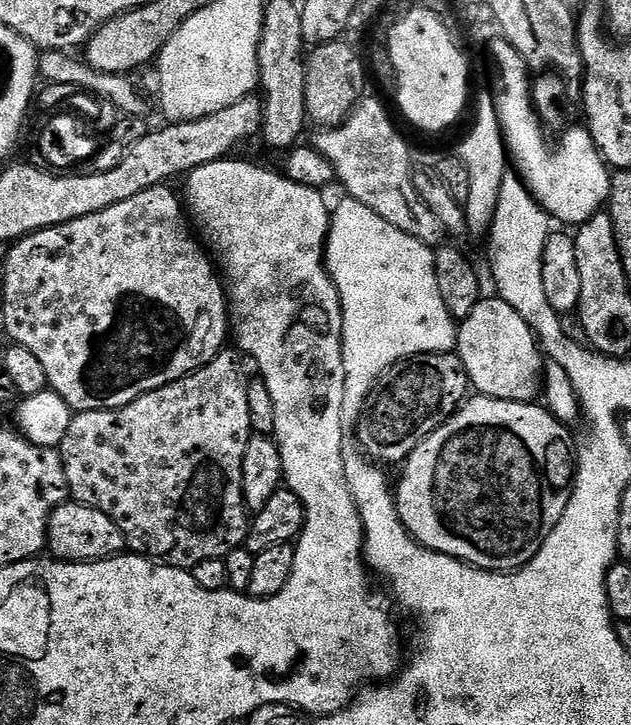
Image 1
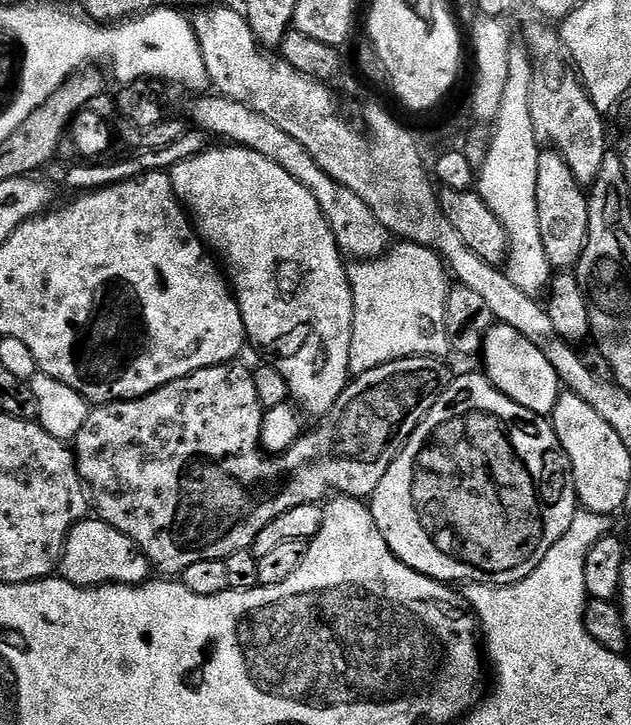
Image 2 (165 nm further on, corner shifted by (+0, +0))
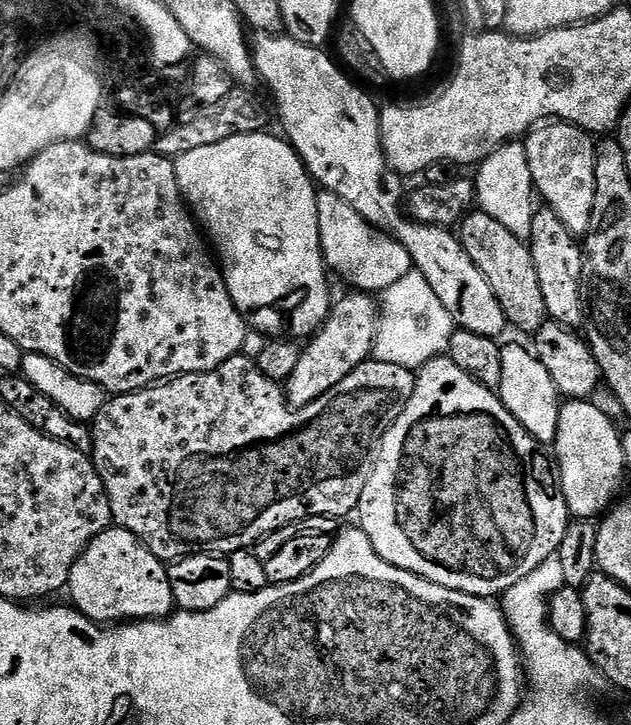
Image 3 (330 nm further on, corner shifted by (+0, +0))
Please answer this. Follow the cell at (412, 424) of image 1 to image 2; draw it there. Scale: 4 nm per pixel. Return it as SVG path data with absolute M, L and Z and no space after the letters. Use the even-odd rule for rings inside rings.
M408 356L404 360L395 360L389 364L384 364L380 368L375 368L369 372L359 373L358 380L361 380L364 384L372 384L369 386L365 392L360 392L352 401L347 403L335 404L328 415L323 417L319 421L320 424L312 433L301 435L300 439L295 440L290 446L290 450L279 454L266 454L264 449L260 446L260 427L262 426L262 418L264 417L265 409L260 407L260 399L258 398L258 390L254 390L254 378L252 377L253 369L243 368L240 365L240 362L229 362L227 364L219 364L218 366L210 366L206 370L198 370L194 374L190 374L186 378L181 380L175 380L170 382L166 386L162 386L158 390L154 390L150 394L145 396L139 396L136 400L115 400L112 404L102 404L96 407L93 407L88 413L85 424L82 426L82 430L78 430L76 439L74 441L74 455L76 458L76 468L80 471L80 479L84 481L86 485L86 491L90 497L91 507L94 509L95 515L101 520L105 520L110 526L114 526L114 530L122 530L122 534L130 536L134 543L140 547L140 551L148 557L149 565L153 569L161 568L161 573L167 574L169 577L176 578L184 573L186 566L194 566L194 562L206 562L207 560L224 560L230 554L235 552L246 552L251 549L253 542L258 538L258 534L262 534L262 530L266 526L270 526L270 522L274 522L274 518L278 518L278 514L286 514L286 510L294 510L294 506L306 506L307 504L320 504L321 502L327 501L333 493L339 494L341 496L354 496L357 498L368 498L371 497L372 492L378 486L378 482L382 482L382 478L386 474L386 470L390 470L390 466L394 462L394 458L398 453L400 453L401 448L404 447L404 443L412 437L412 431L422 423L424 416L428 413L429 410L434 406L434 402L440 396L441 392L444 391L446 385L449 383L450 375L444 369L445 361L443 359L434 357L434 356Z

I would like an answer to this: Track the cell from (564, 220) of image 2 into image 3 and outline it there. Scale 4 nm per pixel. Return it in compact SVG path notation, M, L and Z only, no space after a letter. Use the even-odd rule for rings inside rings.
M540 206L535 209L532 218L530 247L549 321L561 324L564 328L579 329L579 324L581 327L586 320L584 290L580 286L584 269L584 249L581 241L570 230L566 230L566 225L560 221L558 214L554 214L552 208Z

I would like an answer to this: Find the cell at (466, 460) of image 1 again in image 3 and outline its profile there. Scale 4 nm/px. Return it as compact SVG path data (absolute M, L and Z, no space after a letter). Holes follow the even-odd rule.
M447 355L435 356L416 372L416 385L410 402L402 410L402 414L398 414L398 418L382 438L380 451L376 454L376 463L373 464L372 473L366 482L366 490L362 490L358 526L366 534L366 538L370 538L377 554L386 562L467 596L499 597L510 586L514 586L514 582L522 582L526 574L542 566L546 558L559 553L562 534L566 534L566 526L570 523L566 498L560 488L553 457L549 453L548 457L544 452L547 451L526 431L522 422L518 422L518 418L514 418L510 410L506 410L506 406L493 389L474 382L474 378L470 378L466 370L454 366L454 362L449 360Z

